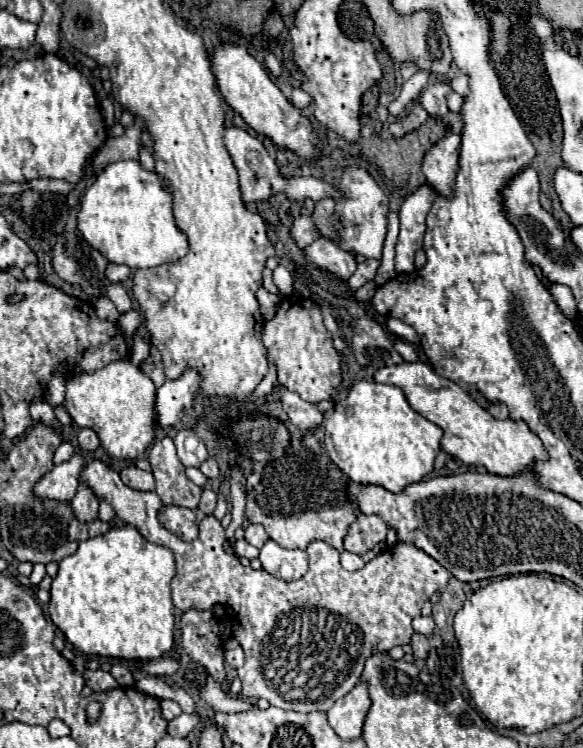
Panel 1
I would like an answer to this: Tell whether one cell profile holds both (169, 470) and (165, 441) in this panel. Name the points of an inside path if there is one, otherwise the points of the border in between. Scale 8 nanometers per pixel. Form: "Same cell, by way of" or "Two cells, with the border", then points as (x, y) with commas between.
Same cell, by way of (169, 456)

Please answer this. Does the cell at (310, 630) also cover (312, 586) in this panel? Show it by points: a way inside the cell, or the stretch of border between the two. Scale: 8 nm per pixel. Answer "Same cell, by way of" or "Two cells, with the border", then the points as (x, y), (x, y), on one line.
Same cell, by way of (306, 610)

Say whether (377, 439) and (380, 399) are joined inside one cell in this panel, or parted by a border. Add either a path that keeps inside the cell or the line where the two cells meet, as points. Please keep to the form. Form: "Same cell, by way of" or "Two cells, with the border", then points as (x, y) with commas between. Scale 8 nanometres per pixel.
Same cell, by way of (380, 434)

